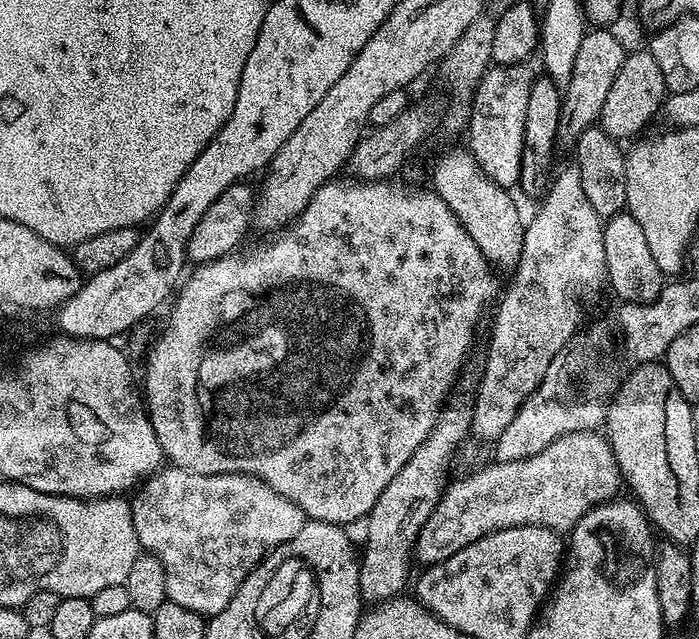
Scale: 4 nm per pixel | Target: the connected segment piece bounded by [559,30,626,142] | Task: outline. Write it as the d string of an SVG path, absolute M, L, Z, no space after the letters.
M612 30L585 31L582 46L578 46L578 55L574 58L574 74L570 74L570 82L562 92L562 110L560 111L561 141L575 141L587 128L593 127L600 119L600 111L606 102L606 94L610 85L618 75L626 55L626 47L615 36Z

